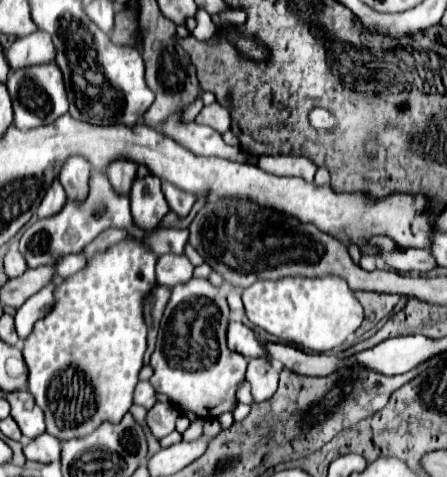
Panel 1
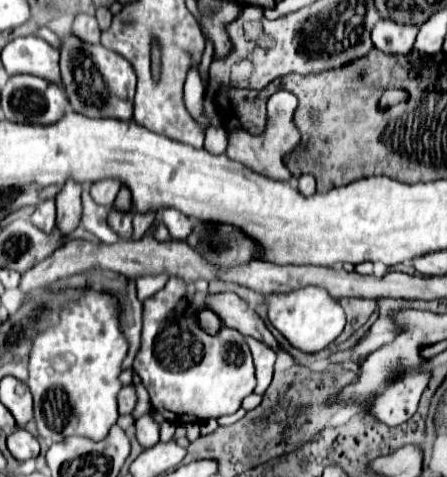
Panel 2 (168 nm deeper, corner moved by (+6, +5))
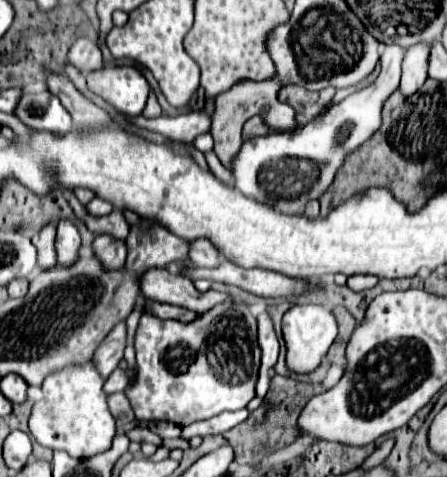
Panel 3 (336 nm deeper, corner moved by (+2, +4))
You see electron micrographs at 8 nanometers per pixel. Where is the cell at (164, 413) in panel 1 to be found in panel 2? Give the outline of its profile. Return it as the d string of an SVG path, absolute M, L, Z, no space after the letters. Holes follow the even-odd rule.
M146 413L136 421L136 439L144 449L154 447L158 443L158 435L160 435L160 425L154 423L152 413Z

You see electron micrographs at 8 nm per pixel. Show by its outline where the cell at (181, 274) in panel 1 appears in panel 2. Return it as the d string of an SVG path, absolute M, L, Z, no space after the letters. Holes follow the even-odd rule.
M160 275L160 279L156 277L138 277L136 281L136 291L138 291L138 299L144 301L146 297L150 297L154 291L160 291L166 285L168 277Z

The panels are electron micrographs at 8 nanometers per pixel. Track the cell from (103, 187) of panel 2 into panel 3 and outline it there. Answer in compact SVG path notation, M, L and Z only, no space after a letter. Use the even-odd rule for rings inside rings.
M96 196L86 208L88 208L88 212L94 214L94 216L106 216L106 214L110 214L110 212L114 210L114 206L112 206L108 200L102 200L102 198L98 198L98 196Z

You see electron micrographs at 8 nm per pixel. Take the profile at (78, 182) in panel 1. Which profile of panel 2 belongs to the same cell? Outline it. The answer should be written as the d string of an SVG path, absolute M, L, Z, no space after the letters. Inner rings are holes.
M68 181L64 189L56 195L56 227L62 235L72 235L80 225L82 185Z

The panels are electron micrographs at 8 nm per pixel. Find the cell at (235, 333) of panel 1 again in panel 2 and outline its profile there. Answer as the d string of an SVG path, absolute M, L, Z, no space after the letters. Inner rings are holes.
M200 309L198 315L196 315L196 321L210 335L216 335L218 329L220 329L220 319L210 309Z

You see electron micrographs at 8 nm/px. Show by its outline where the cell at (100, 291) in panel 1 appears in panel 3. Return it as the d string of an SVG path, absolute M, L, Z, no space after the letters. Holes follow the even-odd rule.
M88 360L86 364L68 364L68 368L62 368L58 372L52 372L46 376L42 384L42 400L34 404L32 416L30 416L30 434L46 448L52 450L66 450L74 458L90 458L98 452L104 452L112 446L112 438L116 434L116 420L110 416L110 408L106 404L108 394L102 390L106 378L100 376L98 368L94 368L94 360Z

